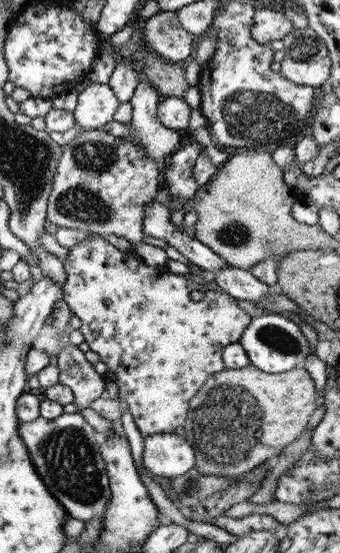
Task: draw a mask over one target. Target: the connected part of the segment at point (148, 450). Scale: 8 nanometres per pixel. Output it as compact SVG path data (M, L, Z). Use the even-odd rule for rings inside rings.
M151 434L143 438L143 445L143 468L154 476L178 476L195 464L194 451L183 436Z

